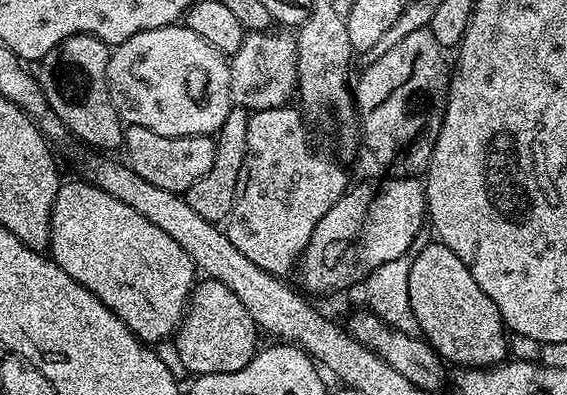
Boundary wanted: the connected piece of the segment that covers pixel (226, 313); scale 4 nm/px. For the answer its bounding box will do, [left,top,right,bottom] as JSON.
[174,279,258,377]

